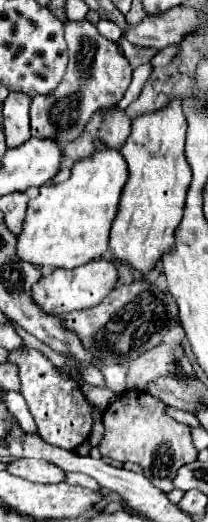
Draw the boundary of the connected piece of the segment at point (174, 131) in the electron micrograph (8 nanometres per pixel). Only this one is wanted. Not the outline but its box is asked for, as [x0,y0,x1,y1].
[110,98,192,272]

